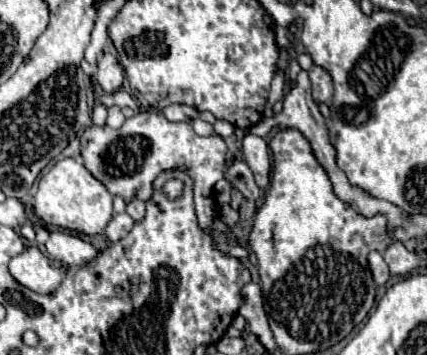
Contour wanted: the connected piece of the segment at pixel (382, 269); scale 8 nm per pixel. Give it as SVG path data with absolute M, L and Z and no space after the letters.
M371 251L369 253L369 269L373 273L375 285L385 285L387 283L387 279L389 279L389 267L383 261L383 257L381 257L379 251Z

